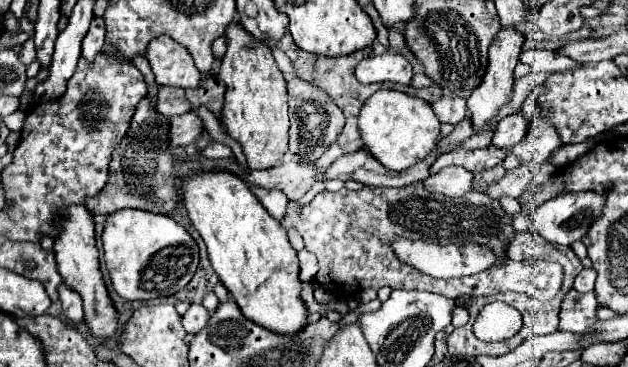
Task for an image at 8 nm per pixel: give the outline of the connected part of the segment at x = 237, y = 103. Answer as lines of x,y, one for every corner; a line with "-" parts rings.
240,21
226,29
228,49
222,57
218,79
226,83
226,103
222,125
230,137
242,143
250,169
274,167
288,149
288,89
284,73
278,69
266,39
250,35

